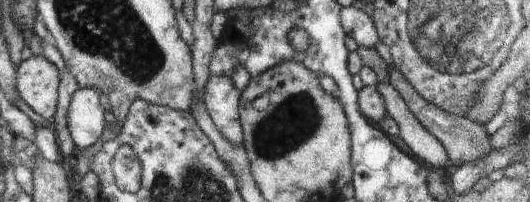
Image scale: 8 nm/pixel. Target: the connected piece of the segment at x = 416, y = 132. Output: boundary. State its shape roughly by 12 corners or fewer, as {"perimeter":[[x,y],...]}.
{"perimeter":[[390,82],[376,86],[415,156],[439,171],[451,164],[445,148],[413,116]]}

